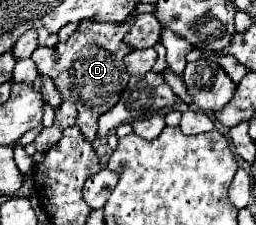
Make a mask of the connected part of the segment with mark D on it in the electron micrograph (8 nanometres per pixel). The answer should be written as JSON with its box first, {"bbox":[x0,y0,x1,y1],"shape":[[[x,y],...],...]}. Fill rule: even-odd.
{"bbox":[32,17,132,153],"shape":[[[132,17],[124,23],[96,23],[86,21],[80,23],[78,29],[66,43],[58,43],[56,47],[38,47],[32,55],[38,71],[54,81],[54,87],[62,95],[62,103],[56,109],[56,117],[52,127],[42,129],[36,137],[36,151],[46,153],[52,145],[58,143],[62,131],[66,127],[78,127],[86,141],[94,141],[98,131],[98,115],[110,111],[114,103],[118,103],[118,95],[122,95],[130,75],[126,73],[124,55],[128,55],[130,47],[122,43],[128,27],[132,25]]]}

